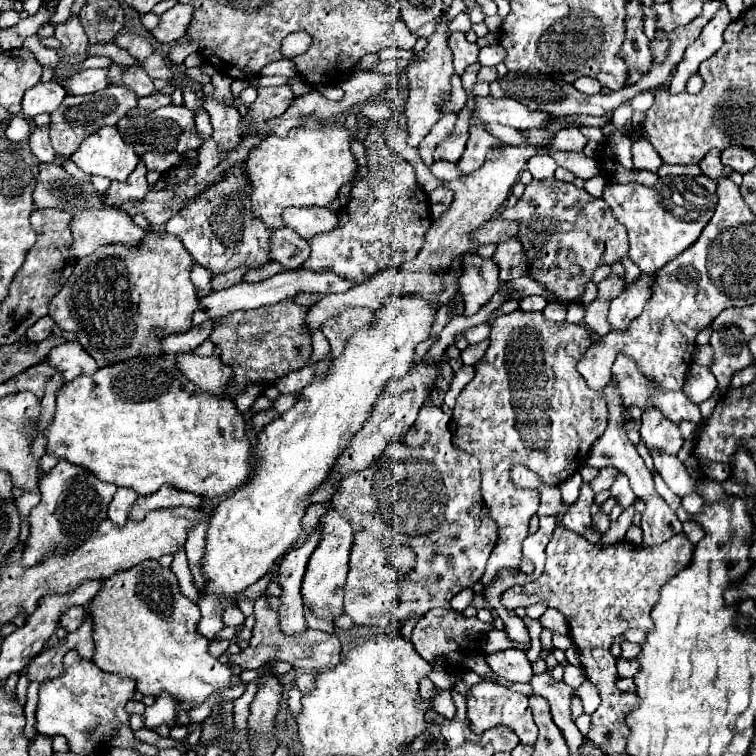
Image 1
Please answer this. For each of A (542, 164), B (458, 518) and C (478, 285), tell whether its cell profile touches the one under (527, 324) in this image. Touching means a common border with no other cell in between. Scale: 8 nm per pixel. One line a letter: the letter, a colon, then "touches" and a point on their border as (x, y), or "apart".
A: apart
B: touches (480, 466)
C: apart

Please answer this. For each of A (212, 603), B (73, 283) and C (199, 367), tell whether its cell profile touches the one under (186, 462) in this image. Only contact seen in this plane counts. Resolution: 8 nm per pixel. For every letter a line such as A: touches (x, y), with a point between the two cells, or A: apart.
A: touches (246, 481)
B: touches (131, 358)
C: touches (193, 382)

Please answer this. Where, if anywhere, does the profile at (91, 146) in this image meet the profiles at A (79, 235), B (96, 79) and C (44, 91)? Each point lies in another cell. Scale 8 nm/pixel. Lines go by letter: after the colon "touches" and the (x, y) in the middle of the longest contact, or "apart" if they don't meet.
A: apart
B: apart
C: apart

